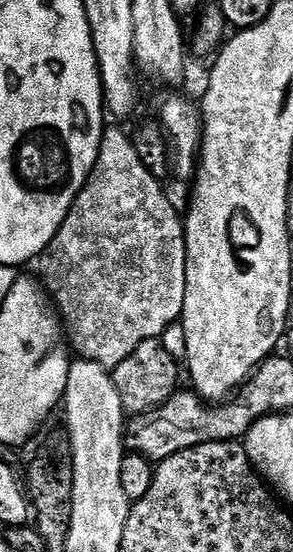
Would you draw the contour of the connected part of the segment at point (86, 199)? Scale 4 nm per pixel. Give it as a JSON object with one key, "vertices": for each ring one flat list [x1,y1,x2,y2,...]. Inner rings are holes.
{"vertices":[[110,125,106,129,103,140,95,150,97,159,94,168,90,171,90,178,86,180,85,187,81,189,73,206,69,209,69,215,61,219,59,232,51,240,51,244,36,259,36,277,40,279,46,290,49,291,61,316,63,329,67,335,67,341,74,351,77,350,82,359,97,362,100,366,114,368,129,356,144,341,160,339,165,329,176,323,183,312,183,296,187,288,187,248,185,247,185,224,182,215,177,214,175,207,171,206,165,199,165,190,159,179,152,173,150,167,143,161,132,137,128,138,119,127]]}

